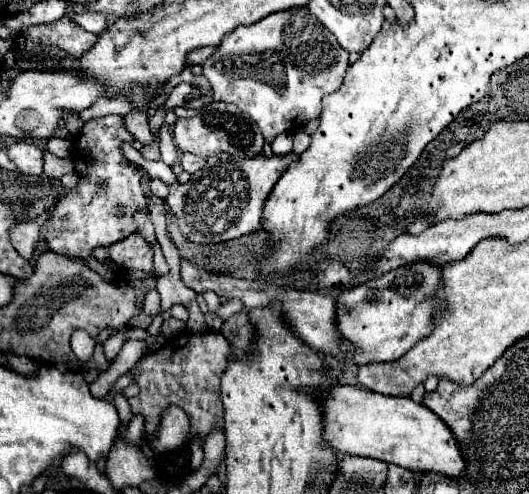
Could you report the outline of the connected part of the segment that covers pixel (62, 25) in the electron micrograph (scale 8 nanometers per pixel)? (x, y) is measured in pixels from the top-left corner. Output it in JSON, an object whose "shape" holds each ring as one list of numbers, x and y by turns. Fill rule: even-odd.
{"shape":[[63,16,61,20,49,22,49,24,37,24,25,30,21,36,23,40,31,40,35,44,45,44,45,46,57,46,61,48,67,56,81,56,95,44,95,34,83,30,77,22,71,18]]}

